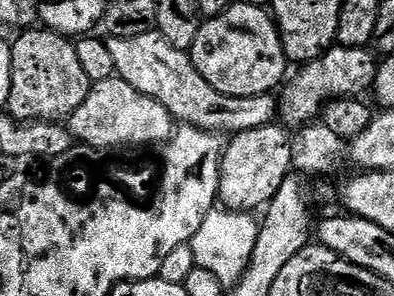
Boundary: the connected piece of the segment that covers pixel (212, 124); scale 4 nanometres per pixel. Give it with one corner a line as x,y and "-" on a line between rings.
155,31
136,35
132,39
106,37
108,51
116,63
116,74
127,81
136,91
156,99
175,122
183,125
195,125
198,129
211,129
216,133
233,135
240,127
240,97
220,95
192,63
189,52
172,47
168,39

